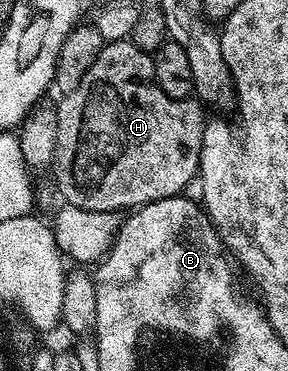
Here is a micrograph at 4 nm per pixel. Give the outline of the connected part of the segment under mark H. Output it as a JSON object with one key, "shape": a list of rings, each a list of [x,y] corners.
{"shape":[[[131,39],[127,41],[110,41],[100,50],[100,54],[94,59],[90,71],[74,87],[74,91],[63,94],[59,98],[60,106],[55,106],[56,114],[56,155],[54,158],[54,170],[56,169],[56,185],[60,188],[60,193],[67,204],[82,211],[90,212],[110,212],[119,214],[124,211],[135,211],[141,205],[148,205],[150,201],[161,201],[167,197],[174,197],[183,194],[187,184],[197,177],[200,171],[200,152],[202,151],[202,135],[206,124],[206,116],[200,108],[201,102],[196,99],[179,101],[170,99],[162,87],[158,87],[156,76],[154,75],[154,63],[152,62],[153,54],[143,53],[140,48]]]}

